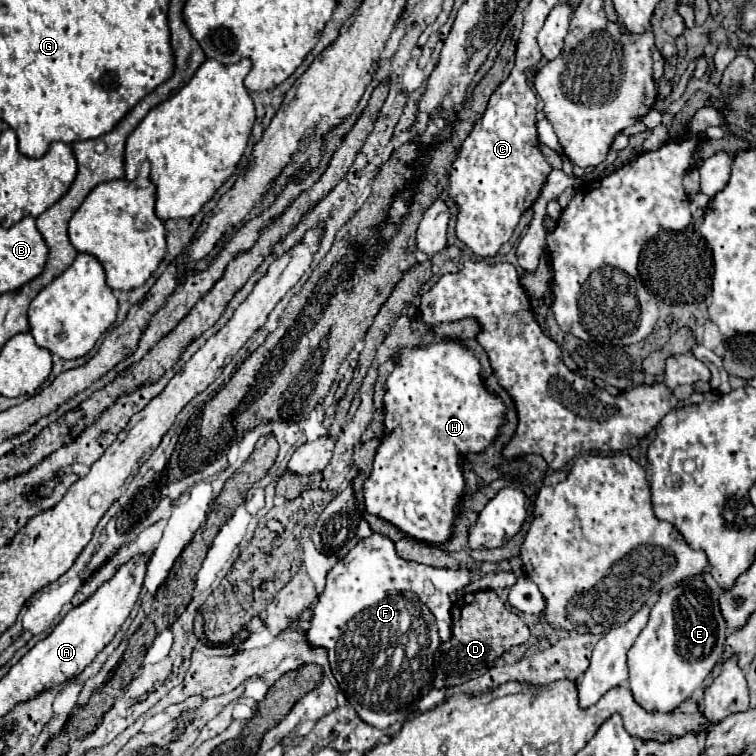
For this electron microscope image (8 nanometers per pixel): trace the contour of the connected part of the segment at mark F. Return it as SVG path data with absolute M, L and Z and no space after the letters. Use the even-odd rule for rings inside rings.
M372 534L370 538L360 540L330 572L324 584L324 590L318 594L312 604L312 618L306 630L306 642L310 648L324 648L332 674L348 698L350 706L364 718L368 724L378 728L388 728L404 716L416 712L416 702L430 692L434 680L434 648L452 636L452 602L450 594L468 586L470 572L466 568L430 568L418 562L402 560L396 554L394 542L382 534Z

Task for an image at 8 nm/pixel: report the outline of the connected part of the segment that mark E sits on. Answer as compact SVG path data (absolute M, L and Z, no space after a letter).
M692 580L662 592L650 610L646 628L628 652L630 690L648 712L670 712L688 700L712 672L726 650L726 620L718 606L718 594L704 582Z

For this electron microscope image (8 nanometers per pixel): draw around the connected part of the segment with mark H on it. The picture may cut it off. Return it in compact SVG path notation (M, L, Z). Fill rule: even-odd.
M448 338L446 342L438 342L438 344L428 344L428 346L402 346L396 350L396 356L394 356L394 370L392 374L388 376L386 384L384 384L384 434L382 434L382 440L380 440L380 446L374 454L374 460L372 460L372 470L370 470L370 476L364 480L364 508L368 514L372 516L378 516L390 524L394 524L404 536L408 538L414 538L418 542L426 542L430 546L436 546L436 544L442 544L442 542L448 542L452 538L452 530L454 530L454 520L458 516L458 506L462 502L462 494L464 494L464 468L462 468L462 462L464 462L464 456L466 454L482 454L486 452L486 448L496 440L500 428L506 424L506 414L508 414L508 406L504 404L504 400L496 394L492 394L480 372L482 372L482 366L480 366L480 360L476 358L476 354L466 346L462 344L458 338Z

